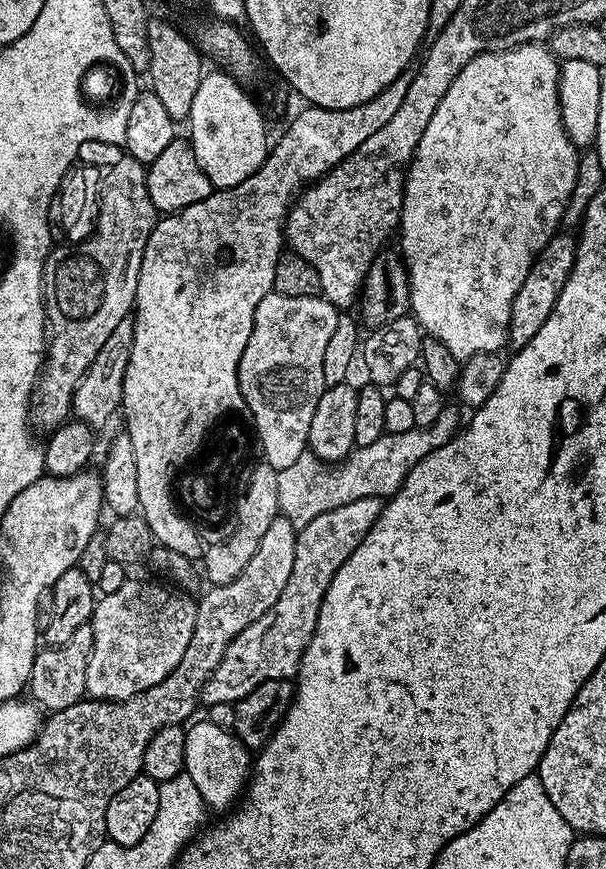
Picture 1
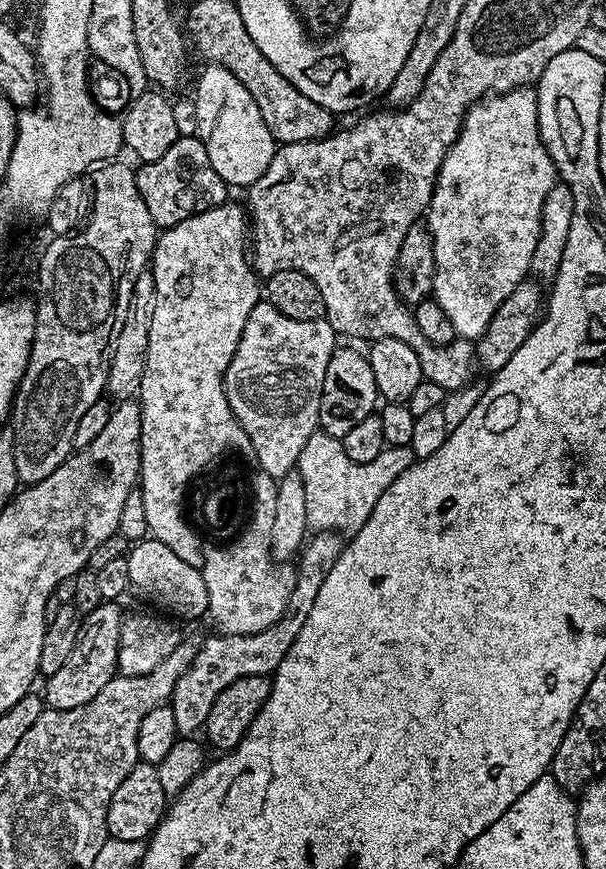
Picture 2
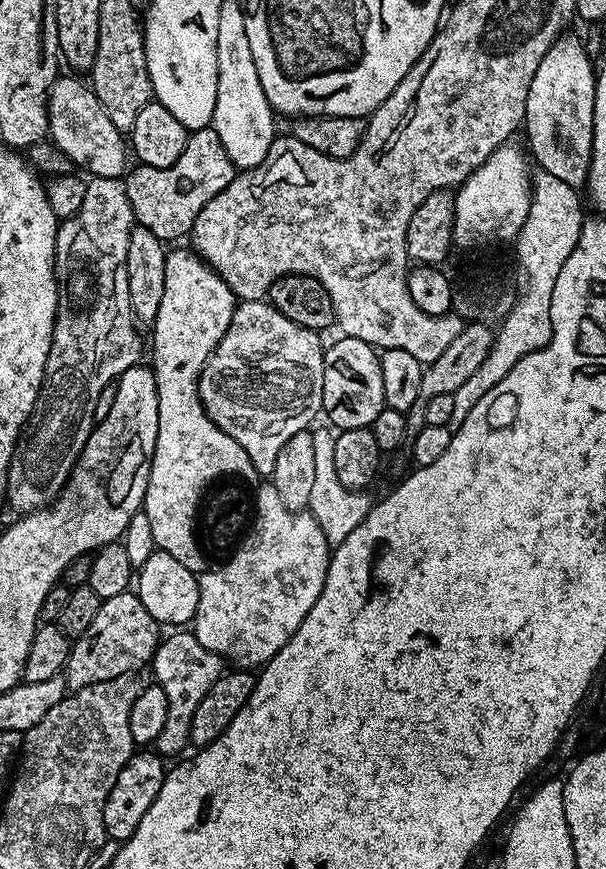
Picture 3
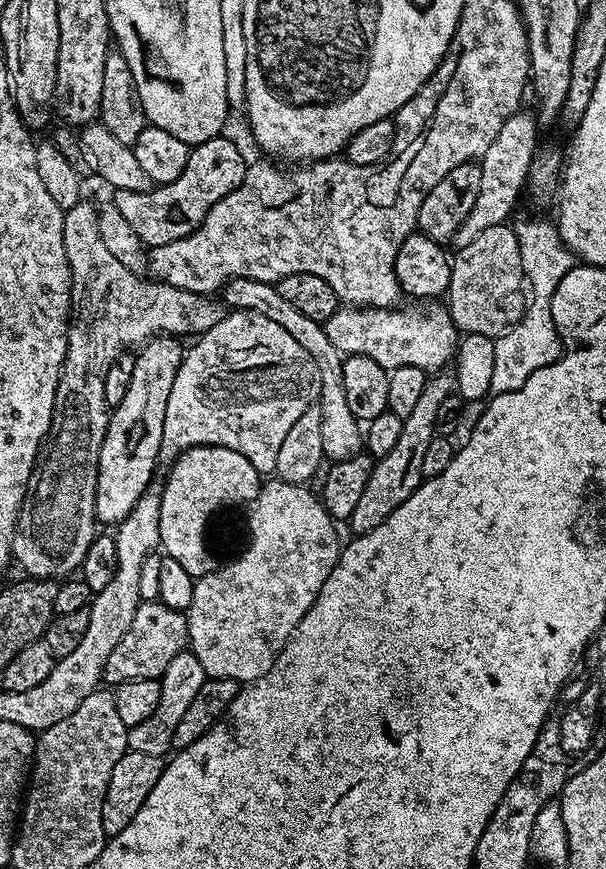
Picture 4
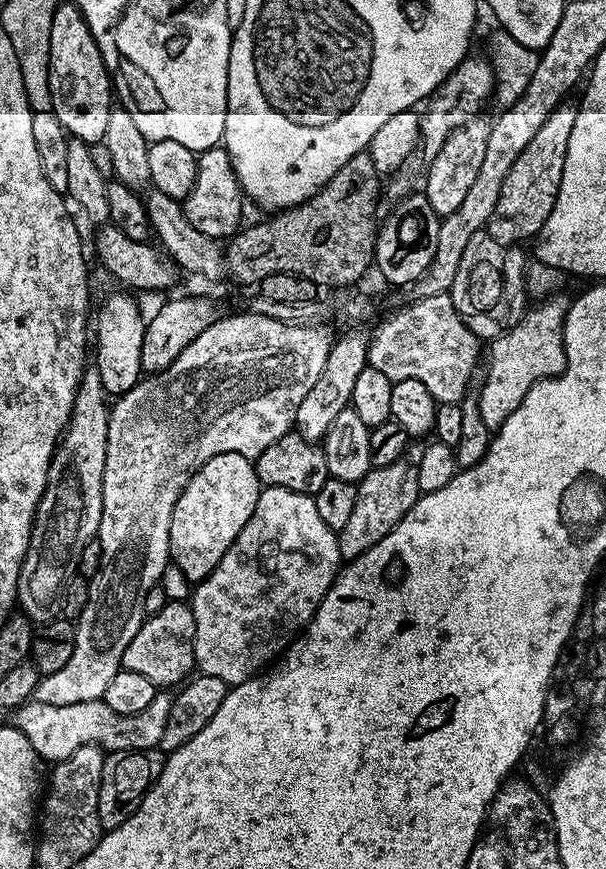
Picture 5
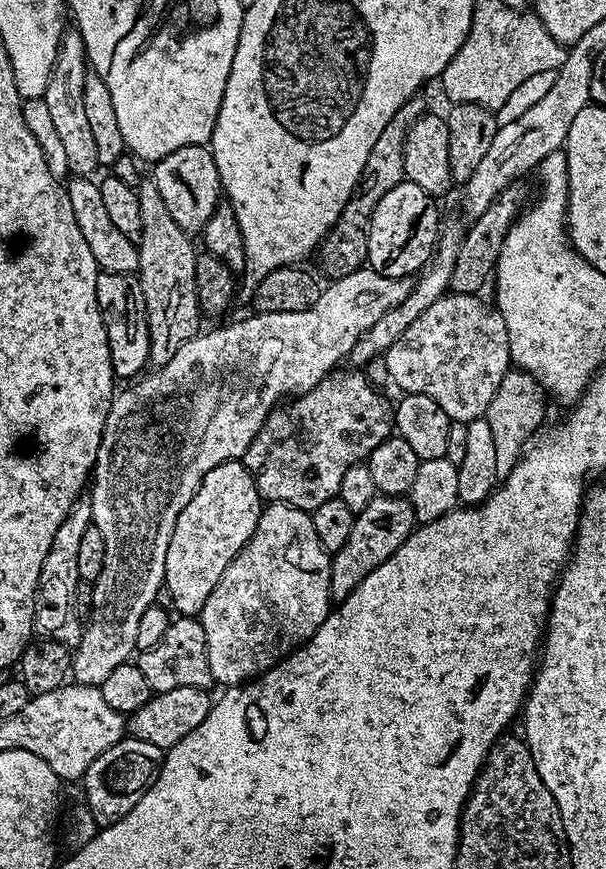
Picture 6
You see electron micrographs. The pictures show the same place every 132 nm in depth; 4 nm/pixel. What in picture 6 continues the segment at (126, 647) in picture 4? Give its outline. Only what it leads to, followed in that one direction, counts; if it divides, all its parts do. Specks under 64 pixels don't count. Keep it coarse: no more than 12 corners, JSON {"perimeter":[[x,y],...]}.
{"perimeter":[[169,619],[134,663],[153,693],[214,684],[206,630]]}

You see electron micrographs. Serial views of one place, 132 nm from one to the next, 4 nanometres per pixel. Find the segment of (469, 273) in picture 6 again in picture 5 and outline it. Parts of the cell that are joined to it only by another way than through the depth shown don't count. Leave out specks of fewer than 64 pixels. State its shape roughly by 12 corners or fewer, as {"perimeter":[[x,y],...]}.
{"perimeter":[[559,104],[510,166],[486,232],[540,235],[562,186],[578,108]]}

